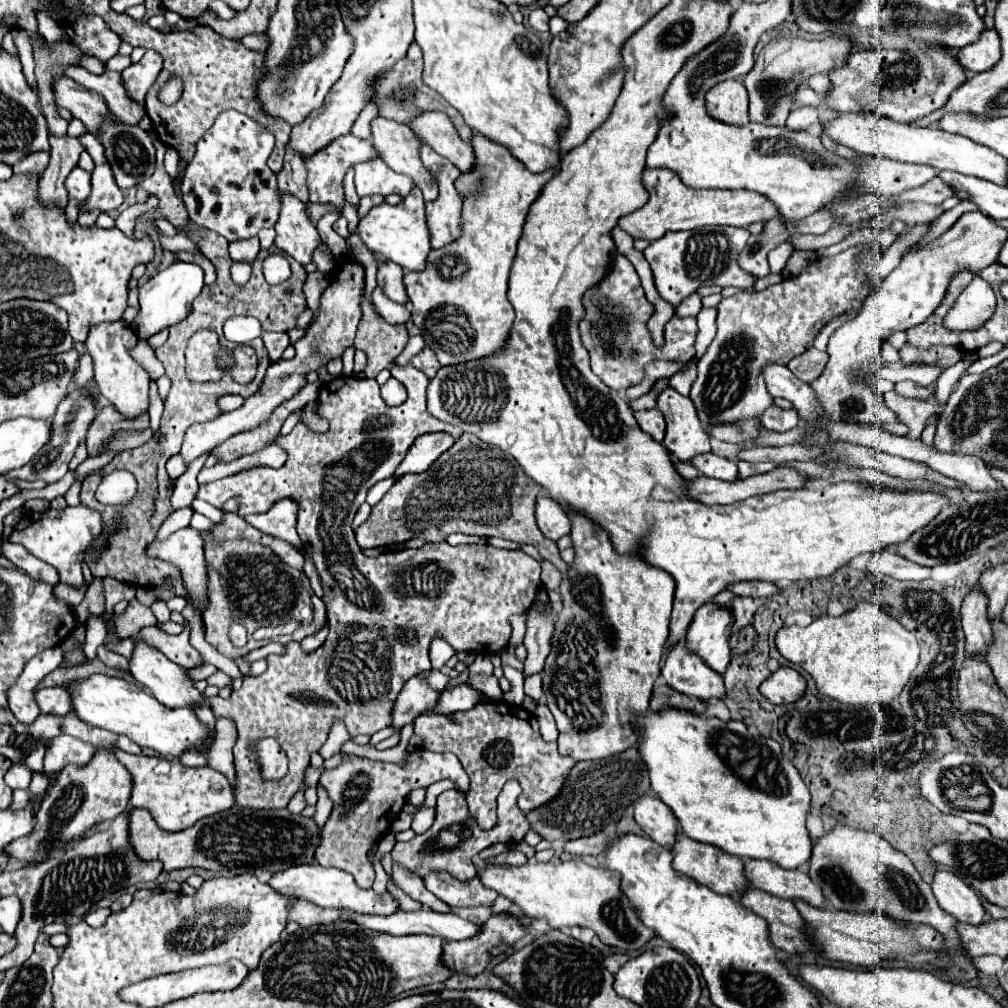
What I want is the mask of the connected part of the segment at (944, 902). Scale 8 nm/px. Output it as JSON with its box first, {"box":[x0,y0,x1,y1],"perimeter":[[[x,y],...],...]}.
{"box":[932,870,982,924],"perimeter":[[[940,870],[932,878],[932,892],[944,912],[954,916],[958,922],[980,924],[982,922],[982,902],[978,894],[964,884],[956,874],[948,870]]]}

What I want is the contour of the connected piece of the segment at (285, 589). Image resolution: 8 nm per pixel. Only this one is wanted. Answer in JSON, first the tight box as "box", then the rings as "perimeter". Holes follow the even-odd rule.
{"box":[204,532,326,658],"perimeter":[[[204,532],[204,556],[208,562],[208,592],[210,592],[210,606],[204,612],[204,628],[206,628],[206,640],[224,656],[228,658],[238,658],[244,656],[248,650],[254,648],[254,640],[252,640],[252,632],[260,626],[276,626],[278,622],[284,622],[288,618],[296,618],[302,622],[302,628],[298,628],[290,638],[300,642],[302,638],[316,634],[324,628],[326,624],[326,608],[322,604],[322,600],[312,592],[308,578],[304,576],[304,572],[290,568],[288,564],[284,564],[278,556],[274,556],[268,548],[256,544],[256,542],[248,542],[248,540],[224,540],[220,544],[214,544],[212,538]],[[230,620],[240,620],[244,622],[244,626],[248,628],[248,644],[244,648],[236,648],[230,638],[228,638],[228,622]]]}

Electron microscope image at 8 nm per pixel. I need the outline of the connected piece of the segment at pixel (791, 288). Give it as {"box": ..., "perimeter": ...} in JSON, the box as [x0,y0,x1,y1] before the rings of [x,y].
{"box":[670,246,870,446],"perimeter":[[[852,246],[836,256],[814,260],[796,278],[786,278],[762,292],[738,292],[720,300],[716,316],[718,332],[706,354],[698,360],[698,378],[694,362],[670,378],[674,390],[684,396],[690,392],[698,418],[706,428],[754,420],[758,424],[758,436],[752,440],[752,446],[784,446],[802,440],[804,430],[800,426],[788,432],[774,432],[760,424],[764,410],[772,406],[772,396],[764,386],[760,368],[768,362],[788,364],[806,350],[830,318],[852,308],[860,310],[870,294],[870,284],[864,272],[866,264],[862,264],[862,270],[856,268],[858,252],[860,248]]]}

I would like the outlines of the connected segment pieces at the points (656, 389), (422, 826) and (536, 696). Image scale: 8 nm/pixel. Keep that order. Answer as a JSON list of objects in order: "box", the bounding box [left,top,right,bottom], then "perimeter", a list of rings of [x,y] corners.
[{"box":[630,378,668,410],"perimeter":[[[660,378],[660,380],[650,388],[648,394],[644,394],[644,396],[640,396],[638,400],[630,402],[632,410],[650,410],[650,408],[654,408],[654,406],[656,406],[656,398],[658,398],[658,394],[660,394],[664,388],[668,388],[668,378]]]},{"box":[412,808,434,834],"perimeter":[[[420,808],[412,818],[412,830],[416,834],[424,834],[434,822],[434,808]]]},{"box":[524,672,543,701],"perimeter":[[[543,672],[528,676],[524,680],[524,692],[532,699],[539,701],[543,697]]]}]

